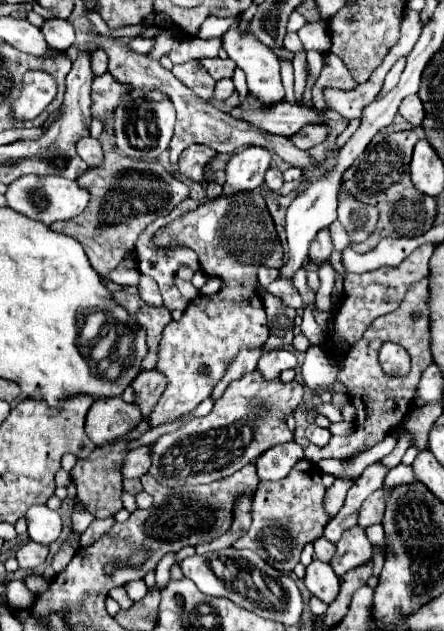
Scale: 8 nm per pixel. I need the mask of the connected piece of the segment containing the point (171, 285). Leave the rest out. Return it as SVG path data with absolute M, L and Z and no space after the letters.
M185 200L185 202L181 202L177 207L175 207L167 216L159 216L157 220L151 222L143 230L143 234L139 236L139 240L137 240L137 244L135 244L135 252L137 252L137 268L139 268L139 272L141 274L147 274L147 276L151 276L157 284L159 284L159 290L161 290L161 296L163 296L163 300L165 300L165 306L169 308L169 310L185 310L187 308L187 300L179 294L179 290L177 290L177 286L175 286L175 272L181 268L181 266L187 266L187 268L193 268L193 270L201 270L201 266L199 266L199 260L197 254L183 246L178 246L171 249L165 248L153 248L153 244L151 244L151 240L153 240L153 232L157 232L157 228L161 228L161 226L165 226L165 224L169 224L171 220L175 220L181 217L183 214L195 210L199 207L199 200Z

